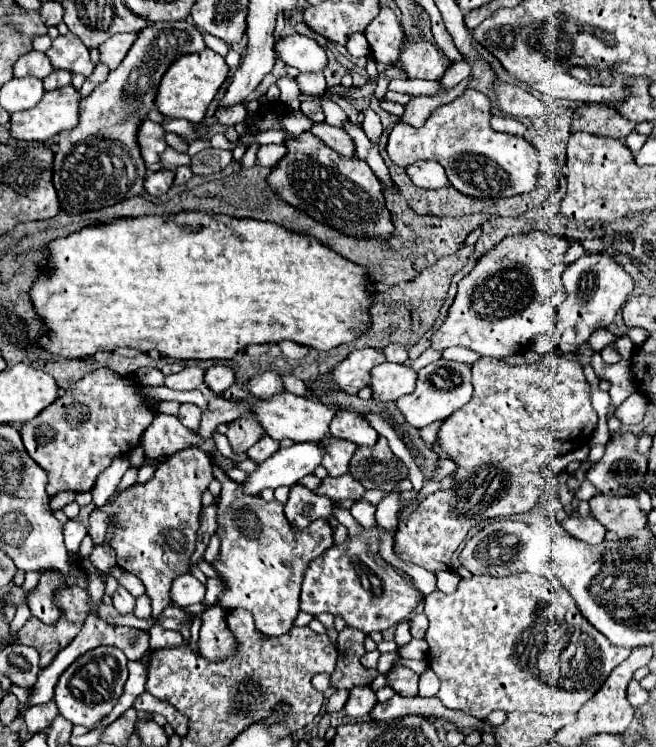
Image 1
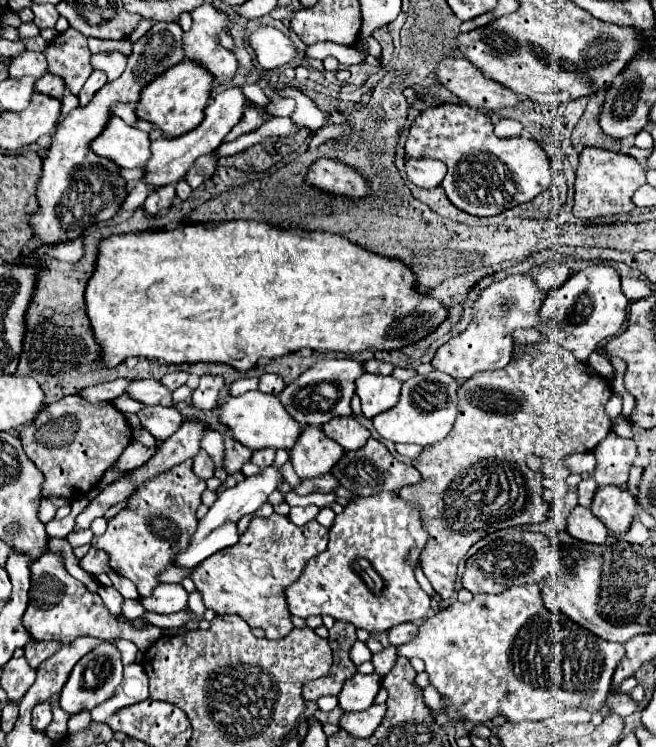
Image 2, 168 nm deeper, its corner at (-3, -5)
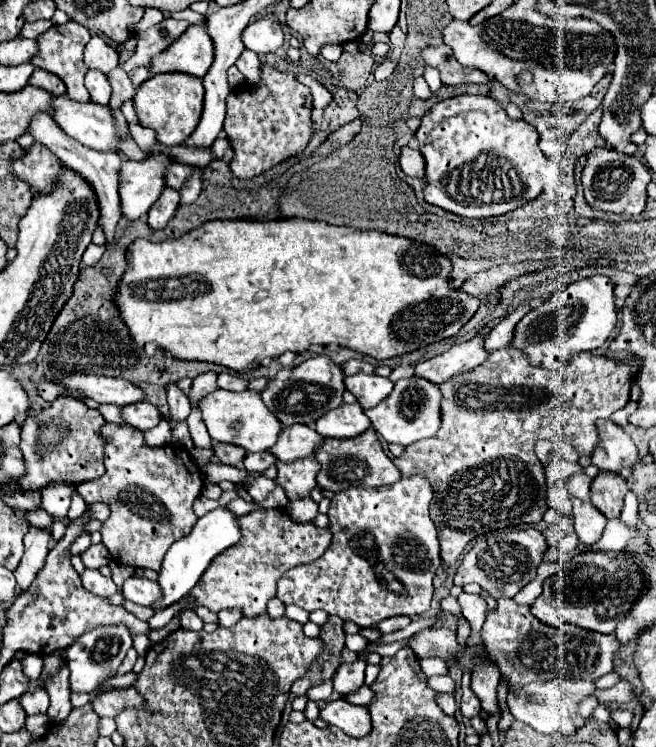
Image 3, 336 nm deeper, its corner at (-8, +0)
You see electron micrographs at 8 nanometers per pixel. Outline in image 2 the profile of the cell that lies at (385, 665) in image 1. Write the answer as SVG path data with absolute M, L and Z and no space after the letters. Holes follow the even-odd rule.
M519 585L509 587L501 595L475 595L469 603L451 603L447 609L425 619L419 625L417 637L397 647L397 655L423 659L431 685L465 721L485 723L497 715L505 715L509 721L541 721L553 715L557 705L587 705L593 713L591 723L599 725L603 717L597 709L609 693L611 677L625 651L621 643L603 641L571 619L549 613L537 585Z

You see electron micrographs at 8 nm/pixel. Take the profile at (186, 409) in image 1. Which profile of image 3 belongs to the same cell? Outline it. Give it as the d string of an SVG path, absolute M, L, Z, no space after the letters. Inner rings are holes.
M136 402L122 410L122 418L128 424L132 424L134 428L140 428L144 432L144 430L158 426L162 420L162 414L160 414L158 406L154 406L152 402Z

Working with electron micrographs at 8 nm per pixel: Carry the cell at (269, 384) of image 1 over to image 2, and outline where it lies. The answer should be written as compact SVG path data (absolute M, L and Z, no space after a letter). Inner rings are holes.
M245 377L245 379L233 381L229 385L229 389L231 389L231 395L243 395L243 393L247 393L251 389L257 389L257 383L259 383L257 377Z

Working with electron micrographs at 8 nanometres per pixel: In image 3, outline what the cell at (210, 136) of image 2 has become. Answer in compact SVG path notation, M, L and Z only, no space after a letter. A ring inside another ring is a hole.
M150 154L146 160L126 160L120 176L120 208L128 220L142 218L166 188L166 168L174 164L166 154Z

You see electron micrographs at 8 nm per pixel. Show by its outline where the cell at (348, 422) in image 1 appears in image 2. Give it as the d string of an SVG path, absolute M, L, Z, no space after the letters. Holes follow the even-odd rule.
M333 417L321 429L345 451L361 449L361 445L365 445L365 441L371 437L371 433L355 417Z

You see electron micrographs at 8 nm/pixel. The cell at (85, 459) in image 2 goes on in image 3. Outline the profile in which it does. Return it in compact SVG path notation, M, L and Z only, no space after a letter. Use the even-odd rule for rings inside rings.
M56 398L48 408L30 414L22 426L22 452L26 460L26 476L22 476L24 490L42 490L50 484L64 482L70 486L96 480L104 474L106 440L100 436L104 416L88 408L78 398Z

